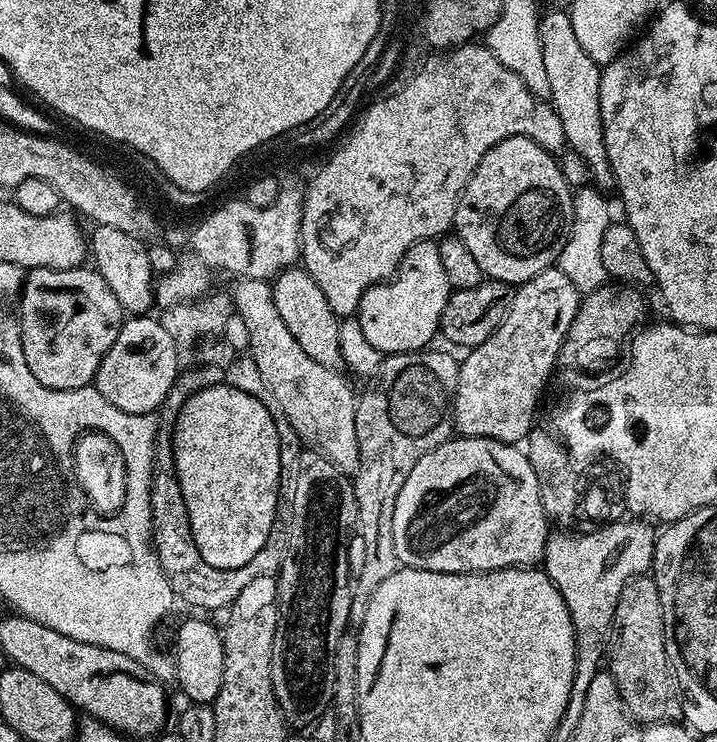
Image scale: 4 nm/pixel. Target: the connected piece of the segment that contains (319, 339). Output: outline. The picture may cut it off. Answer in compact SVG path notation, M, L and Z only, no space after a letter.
M303 266L287 268L278 273L271 281L274 306L278 306L278 314L282 322L286 322L286 330L294 337L294 342L327 368L339 369L342 364L340 354L340 334L342 331L341 317L334 314L330 302L326 302L326 294L322 294L322 286L314 282L311 274Z

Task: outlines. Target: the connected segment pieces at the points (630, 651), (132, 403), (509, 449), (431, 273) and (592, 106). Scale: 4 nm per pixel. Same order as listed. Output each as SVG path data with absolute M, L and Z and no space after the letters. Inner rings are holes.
M651 575L635 576L622 586L612 631L608 633L606 668L612 673L622 702L633 720L641 724L670 724L681 719L680 683L666 654L662 598Z
M155 315L132 316L125 319L114 346L106 350L102 366L98 366L94 386L106 402L126 410L126 414L151 416L159 409L174 386L178 367L176 367L177 346Z
M477 436L449 438L416 463L406 482L402 482L402 490L398 490L392 525L394 550L398 550L401 565L431 572L531 568L543 561L550 535L550 521L542 506L540 483L534 474L534 466L530 466L527 451L515 444Z
M423 240L410 250L402 258L395 276L391 280L385 280L382 284L372 284L362 294L358 319L362 326L362 334L366 334L370 346L382 354L393 356L399 352L418 352L429 347L432 339L437 339L440 330L440 315L446 310L446 302L450 295L450 285L446 278L446 269L442 266L442 257L438 254L436 240Z
M545 11L540 18L540 45L542 46L542 66L546 66L546 78L550 78L550 103L553 110L558 114L558 118L562 122L562 130L567 147L575 152L577 156L582 158L582 162L586 162L588 174L591 183L597 189L608 190L613 187L612 167L610 166L610 158L606 154L606 146L604 145L604 131L602 130L602 114L600 113L600 99L598 98L598 90L600 89L601 65L594 62L594 58L590 58L590 54L586 54L586 50L582 50L582 45L578 42L578 37L574 35L574 26L572 25L571 15L567 11L564 12L547 12Z

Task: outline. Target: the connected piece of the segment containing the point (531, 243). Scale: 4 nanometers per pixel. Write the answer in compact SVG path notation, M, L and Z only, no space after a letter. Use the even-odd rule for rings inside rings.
M515 136L514 138L505 138L498 142L484 157L482 162L474 170L470 182L464 187L464 193L460 195L460 201L456 207L456 223L454 225L455 235L466 242L466 247L470 249L470 255L482 266L485 277L489 280L501 280L513 286L525 284L530 278L542 274L542 270L553 267L559 261L562 254L562 246L566 246L566 238L570 238L570 226L572 225L572 197L573 189L570 187L568 180L564 177L564 169L558 163L557 157L548 152L538 142L534 142L525 136Z

